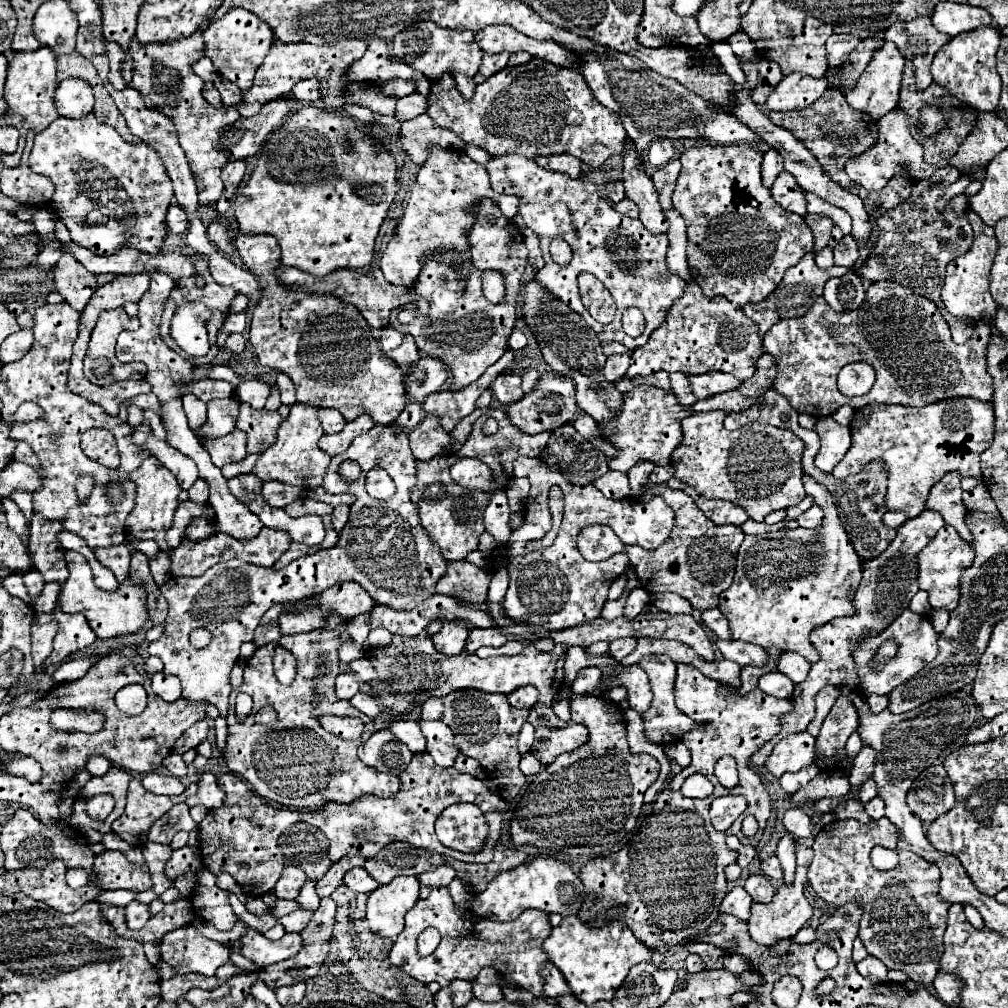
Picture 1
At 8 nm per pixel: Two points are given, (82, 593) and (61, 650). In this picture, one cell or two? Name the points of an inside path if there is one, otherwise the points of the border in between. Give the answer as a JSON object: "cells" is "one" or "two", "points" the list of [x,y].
{"cells":"two","points":[[58,605],[66,613],[83,613],[90,624],[91,630],[94,631],[97,637]]}

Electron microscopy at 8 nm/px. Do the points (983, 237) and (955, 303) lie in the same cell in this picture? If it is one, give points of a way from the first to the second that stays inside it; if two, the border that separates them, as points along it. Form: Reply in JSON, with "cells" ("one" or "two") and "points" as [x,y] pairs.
{"cells":"one","points":[[971,268]]}

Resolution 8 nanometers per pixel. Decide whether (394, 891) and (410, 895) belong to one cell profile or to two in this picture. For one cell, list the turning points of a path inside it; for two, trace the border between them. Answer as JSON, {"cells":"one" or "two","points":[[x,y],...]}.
{"cells":"one","points":[[402,895]]}

